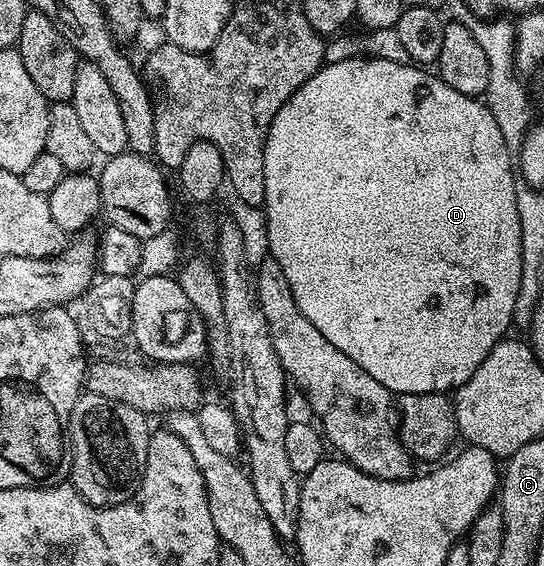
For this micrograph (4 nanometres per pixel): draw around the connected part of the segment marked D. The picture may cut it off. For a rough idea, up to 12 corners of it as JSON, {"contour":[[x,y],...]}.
{"contour":[[409,63],[267,133],[303,317],[397,397],[514,326],[514,156]]}

